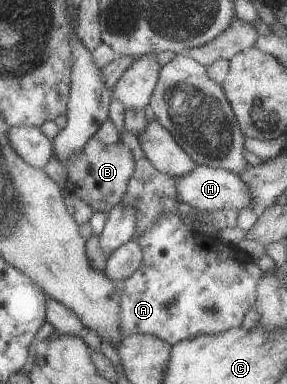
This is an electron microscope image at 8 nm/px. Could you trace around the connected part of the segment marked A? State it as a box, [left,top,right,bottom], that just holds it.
[120,212,264,345]

